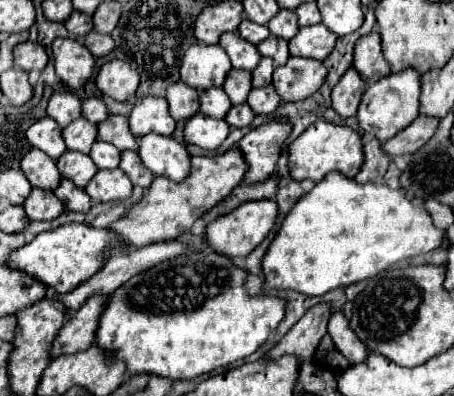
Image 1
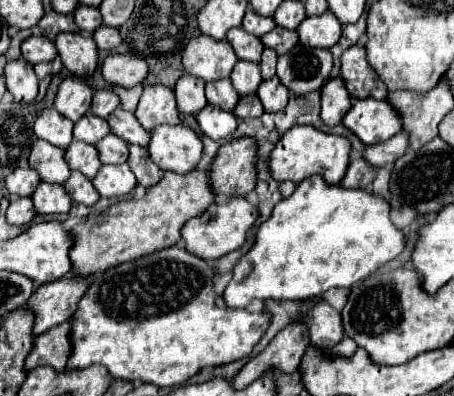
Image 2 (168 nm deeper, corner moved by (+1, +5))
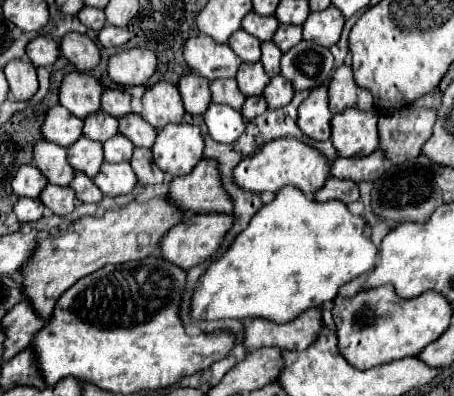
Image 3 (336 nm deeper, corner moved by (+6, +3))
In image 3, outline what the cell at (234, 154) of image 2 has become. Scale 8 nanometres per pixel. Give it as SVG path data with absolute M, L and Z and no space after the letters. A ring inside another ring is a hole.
M202 158L188 176L174 178L168 196L172 196L174 204L178 204L186 212L232 212L232 198L222 186L218 164L212 158Z

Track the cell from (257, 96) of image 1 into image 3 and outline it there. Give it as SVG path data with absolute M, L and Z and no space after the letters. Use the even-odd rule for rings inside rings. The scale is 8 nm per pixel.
M274 76L268 86L264 88L264 98L268 108L282 108L292 100L292 86L288 84L288 80L284 80L282 76Z

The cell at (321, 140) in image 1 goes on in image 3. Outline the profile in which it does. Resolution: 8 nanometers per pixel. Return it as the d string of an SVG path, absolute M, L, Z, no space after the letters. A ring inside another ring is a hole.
M276 138L264 144L264 148L260 148L254 156L244 158L234 170L236 184L250 192L258 192L258 194L266 190L278 192L284 186L296 186L310 198L324 186L328 176L330 176L330 164L326 156L298 138Z

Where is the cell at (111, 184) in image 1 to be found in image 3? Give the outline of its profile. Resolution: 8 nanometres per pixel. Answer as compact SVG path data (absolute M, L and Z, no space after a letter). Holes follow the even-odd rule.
M104 162L94 182L104 196L122 196L122 194L130 194L138 180L128 162L120 162L120 164Z

